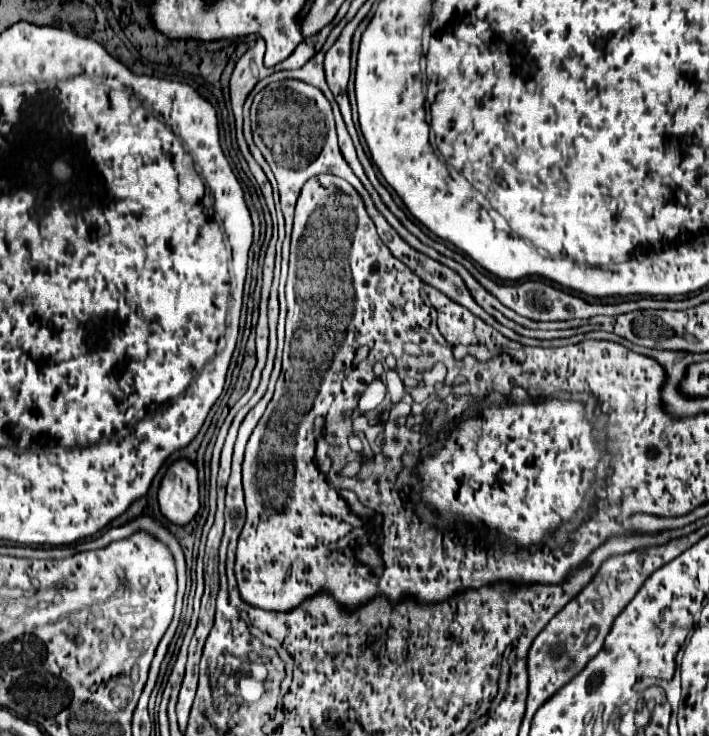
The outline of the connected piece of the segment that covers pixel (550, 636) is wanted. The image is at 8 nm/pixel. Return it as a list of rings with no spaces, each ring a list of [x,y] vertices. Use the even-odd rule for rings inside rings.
[[[690,536],[672,540],[658,548],[648,548],[624,556],[614,556],[606,560],[596,574],[596,578],[568,604],[564,606],[536,636],[530,652],[528,652],[528,700],[524,718],[532,718],[534,712],[542,706],[548,696],[552,696],[562,684],[572,680],[596,652],[600,652],[606,634],[614,618],[626,608],[626,604],[636,596],[642,584],[650,578],[652,572],[680,556],[690,546]]]

